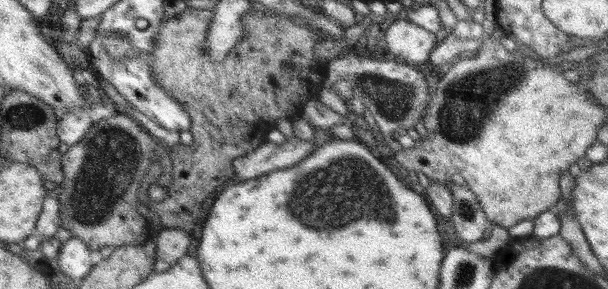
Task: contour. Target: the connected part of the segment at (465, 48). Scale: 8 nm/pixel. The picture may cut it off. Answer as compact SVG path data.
M449 34L434 47L430 53L429 61L438 72L443 71L460 55L473 55L482 45L482 38L460 39L456 35Z

